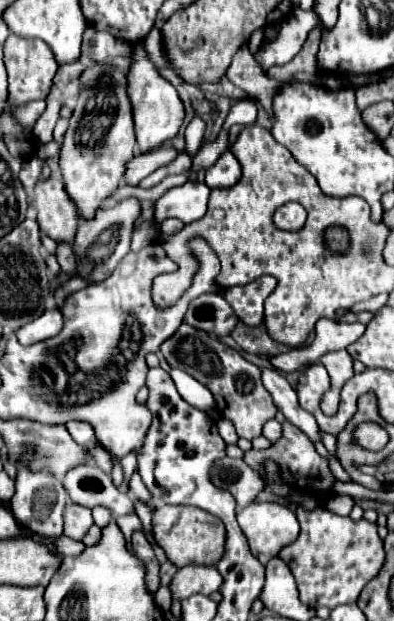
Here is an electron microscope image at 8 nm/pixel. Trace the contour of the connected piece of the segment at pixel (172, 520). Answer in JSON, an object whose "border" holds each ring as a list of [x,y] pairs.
{"border":[[[194,506],[158,508],[152,518],[152,534],[168,560],[178,568],[188,564],[216,564],[224,554],[226,530],[222,520]]]}

